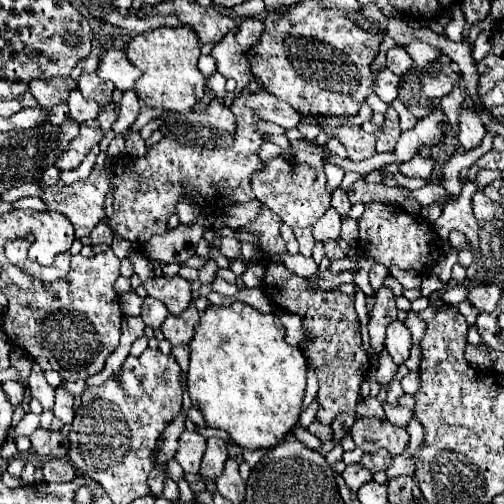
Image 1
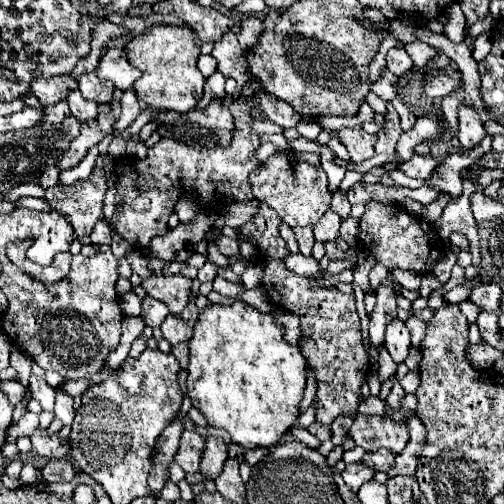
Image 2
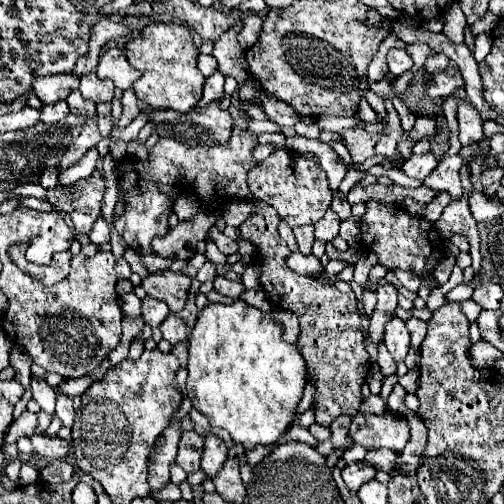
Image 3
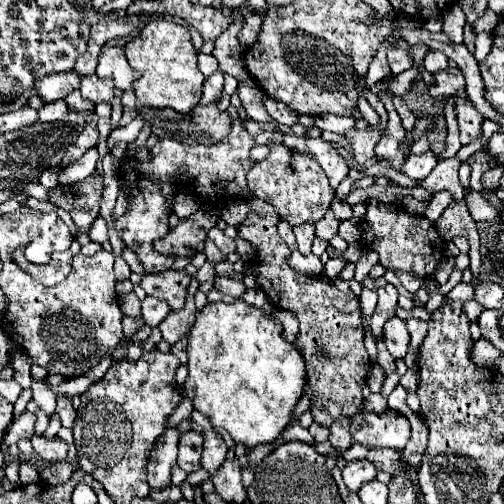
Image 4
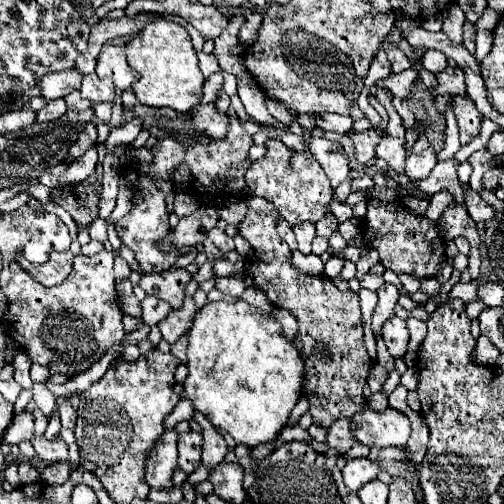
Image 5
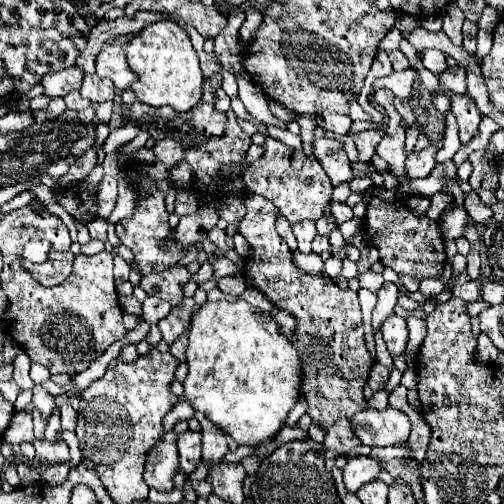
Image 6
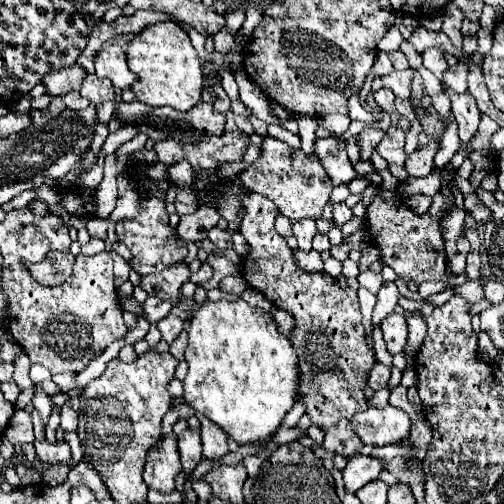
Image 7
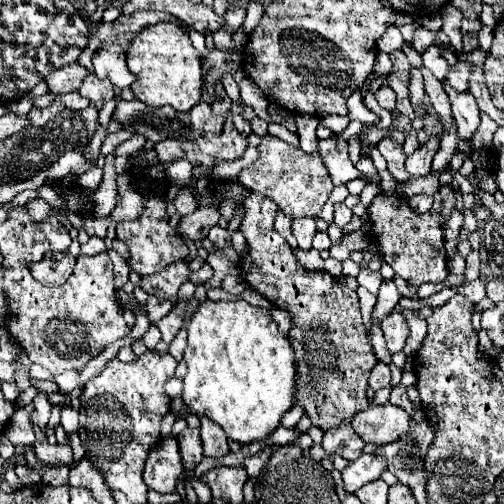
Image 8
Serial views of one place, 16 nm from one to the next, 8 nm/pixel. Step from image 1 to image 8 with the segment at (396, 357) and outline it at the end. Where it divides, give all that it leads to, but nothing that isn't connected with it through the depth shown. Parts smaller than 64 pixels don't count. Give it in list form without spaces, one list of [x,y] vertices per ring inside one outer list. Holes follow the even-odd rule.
[[[392,312],[390,316],[384,318],[384,322],[380,324],[382,332],[384,332],[384,340],[388,344],[390,354],[396,354],[404,348],[406,338],[408,338],[408,324],[406,318],[398,312]]]

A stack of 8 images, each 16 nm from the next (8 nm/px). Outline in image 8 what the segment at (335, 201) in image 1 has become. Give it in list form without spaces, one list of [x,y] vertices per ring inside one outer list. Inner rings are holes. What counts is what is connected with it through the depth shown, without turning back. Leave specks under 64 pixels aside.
[[[342,202],[342,204],[334,204],[334,224],[338,228],[342,228],[344,224],[348,224],[352,220],[352,210]]]

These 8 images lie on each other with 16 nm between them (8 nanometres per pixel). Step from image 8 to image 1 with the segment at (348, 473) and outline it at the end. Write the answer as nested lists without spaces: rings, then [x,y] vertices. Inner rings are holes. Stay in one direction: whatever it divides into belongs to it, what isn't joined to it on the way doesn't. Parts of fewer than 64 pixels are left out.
[[[350,464],[350,466],[346,466],[346,470],[342,472],[342,478],[346,480],[346,484],[348,484],[348,488],[350,488],[352,492],[358,492],[358,488],[360,488],[362,484],[366,484],[366,482],[372,480],[372,474],[370,474],[366,468],[362,468],[360,464]]]

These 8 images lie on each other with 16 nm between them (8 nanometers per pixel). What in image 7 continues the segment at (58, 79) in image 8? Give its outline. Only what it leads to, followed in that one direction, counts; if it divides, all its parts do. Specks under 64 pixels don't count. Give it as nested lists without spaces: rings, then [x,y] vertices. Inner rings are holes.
[[[74,64],[74,66],[68,66],[64,70],[50,72],[48,76],[44,76],[42,84],[44,84],[48,96],[64,96],[72,90],[78,90],[84,76],[86,76],[86,72]]]

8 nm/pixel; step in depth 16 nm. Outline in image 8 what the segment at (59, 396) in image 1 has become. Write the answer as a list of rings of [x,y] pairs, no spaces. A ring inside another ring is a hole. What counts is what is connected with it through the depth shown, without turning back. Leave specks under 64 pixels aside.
[[[70,404],[62,406],[62,422],[60,424],[66,432],[78,432],[78,412]]]

